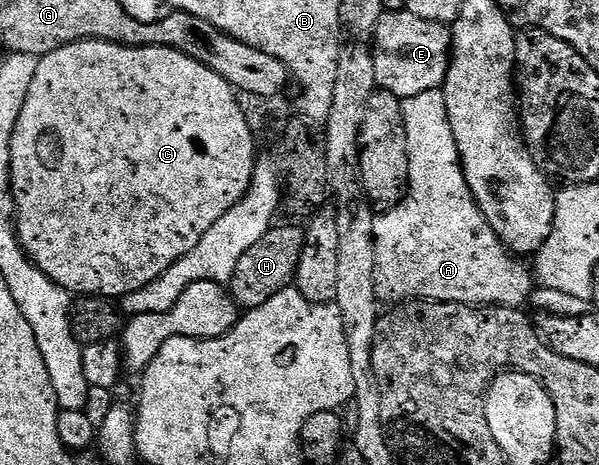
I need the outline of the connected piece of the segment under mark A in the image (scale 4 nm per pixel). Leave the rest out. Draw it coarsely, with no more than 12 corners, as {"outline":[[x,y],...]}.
{"outline":[[443,93],[403,99],[408,189],[376,215],[377,299],[523,307]]}

